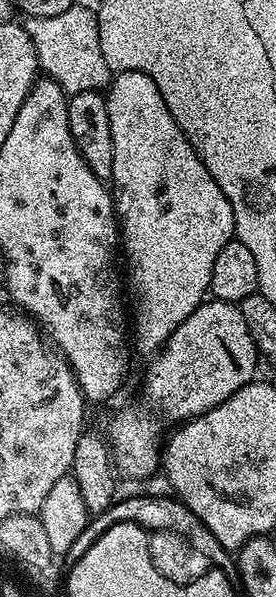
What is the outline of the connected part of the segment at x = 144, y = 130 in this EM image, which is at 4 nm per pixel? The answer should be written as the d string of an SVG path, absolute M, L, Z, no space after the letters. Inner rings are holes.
M121 70L112 77L109 89L106 91L107 107L109 108L109 128L113 132L113 172L110 181L113 183L113 197L115 199L115 213L119 219L119 229L121 231L121 250L127 253L127 270L125 266L125 278L131 281L131 294L129 290L129 302L135 305L135 318L133 314L133 346L146 356L151 356L162 347L163 343L169 340L169 336L195 309L208 297L211 289L211 273L213 272L213 260L217 260L217 252L225 248L227 242L235 238L235 221L233 220L233 208L221 192L217 180L205 168L202 158L193 148L187 133L173 120L173 112L165 104L157 84L145 72L137 70Z

